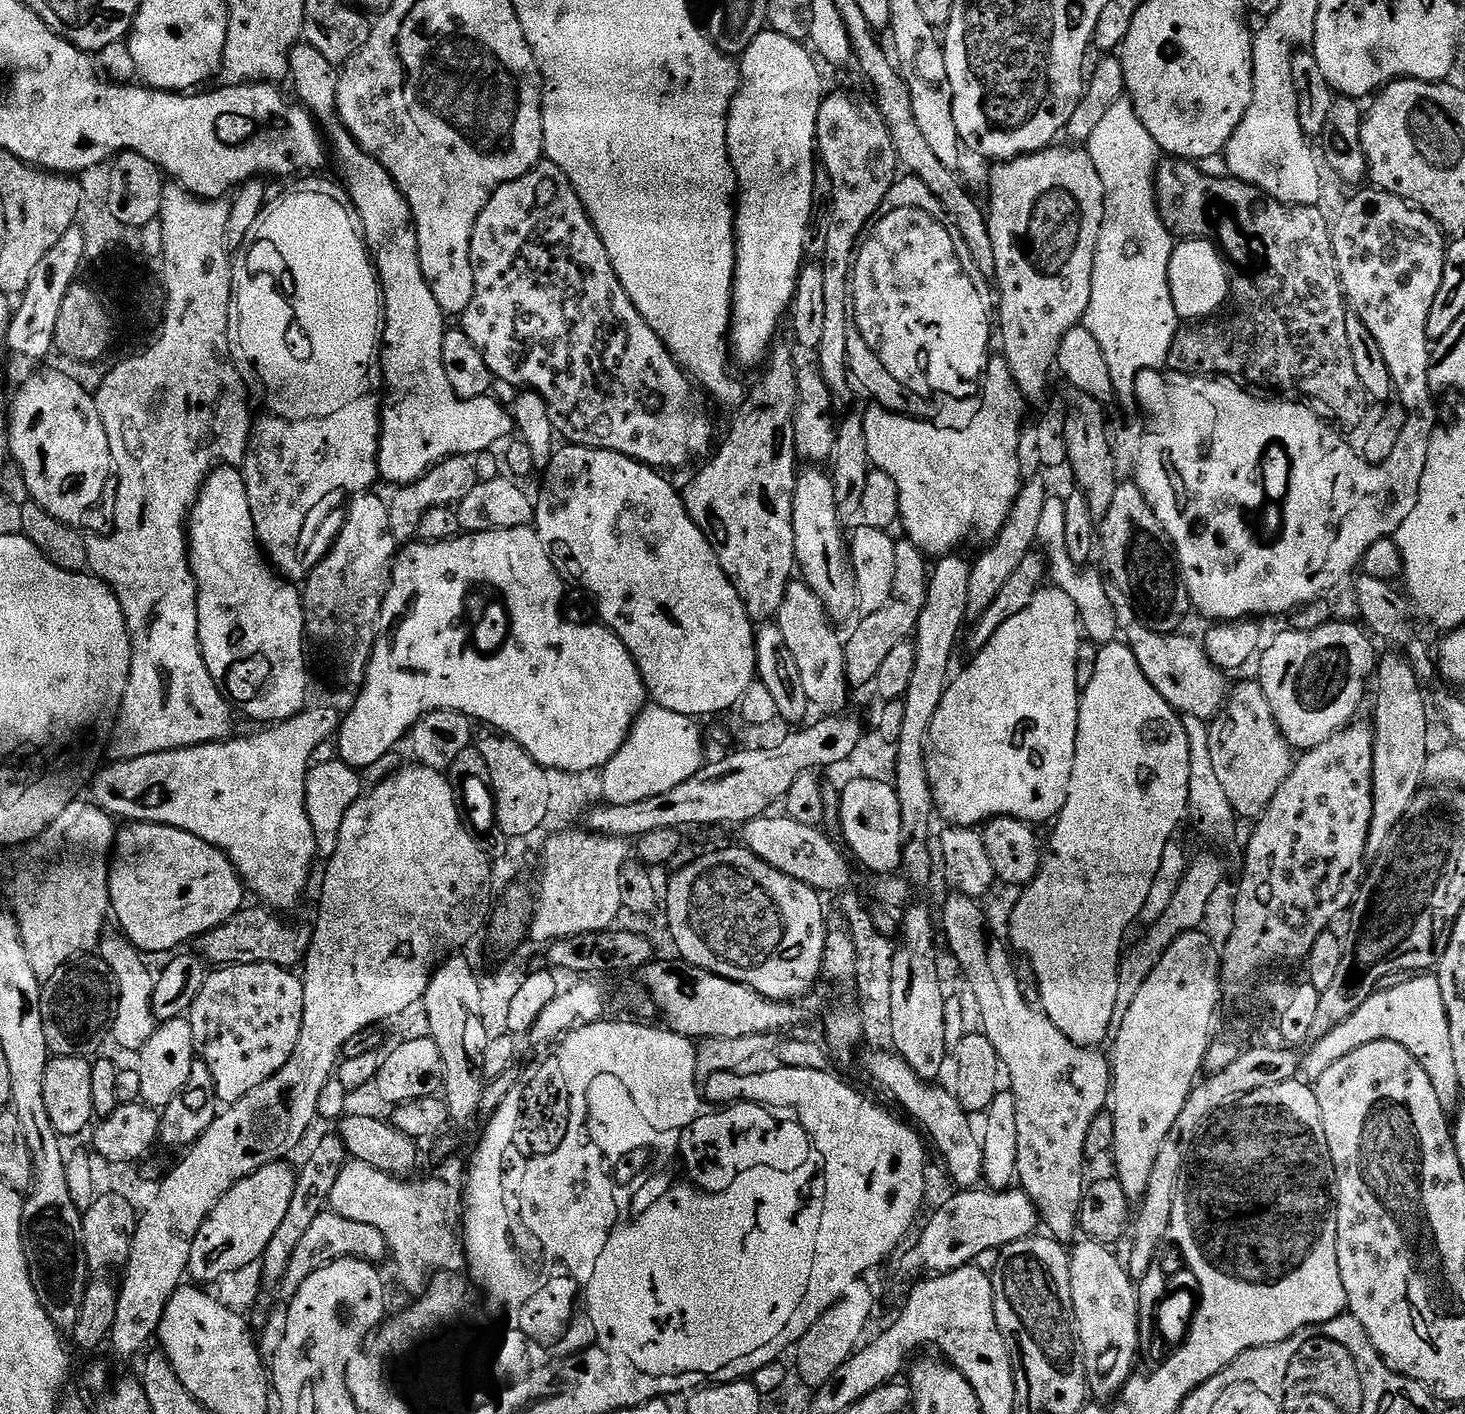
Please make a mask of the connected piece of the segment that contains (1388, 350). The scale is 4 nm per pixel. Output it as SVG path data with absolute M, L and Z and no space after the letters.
M1371 190L1360 192L1340 212L1340 217L1331 225L1332 249L1336 259L1336 269L1340 275L1340 285L1344 291L1345 301L1350 305L1351 311L1356 312L1374 334L1378 346L1382 346L1382 358L1386 358L1386 366L1392 375L1392 386L1399 403L1406 406L1407 424L1402 430L1398 446L1386 461L1381 464L1372 464L1365 460L1363 455L1348 442L1342 444L1330 430L1321 427L1316 419L1306 411L1294 410L1288 404L1264 404L1252 400L1237 392L1236 388L1227 383L1207 383L1202 376L1189 376L1183 381L1176 393L1176 413L1174 414L1174 427L1168 436L1152 436L1147 443L1138 447L1140 461L1137 462L1134 482L1142 490L1146 502L1154 510L1158 522L1166 530L1176 550L1176 558L1180 561L1180 575L1184 577L1184 585L1188 597L1192 600L1193 609L1204 616L1209 616L1212 622L1242 621L1260 616L1280 616L1283 612L1292 614L1297 609L1303 608L1313 600L1327 597L1330 593L1351 574L1361 567L1361 561L1367 551L1379 540L1395 537L1396 531L1410 518L1414 506L1418 506L1418 490L1422 486L1422 470L1426 470L1426 458L1430 454L1432 435L1436 433L1437 397L1428 391L1428 365L1430 363L1430 341L1426 334L1426 322L1430 318L1430 306L1434 306L1434 298L1442 286L1442 274L1446 262L1446 233L1435 224L1433 220L1421 212L1419 208L1408 201L1391 196L1388 192Z

